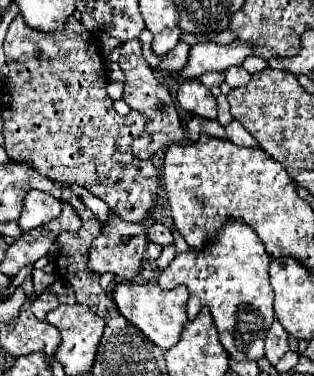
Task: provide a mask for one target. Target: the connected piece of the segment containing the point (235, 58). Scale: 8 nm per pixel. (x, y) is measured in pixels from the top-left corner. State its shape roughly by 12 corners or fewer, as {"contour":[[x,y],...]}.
{"contour":[[196,43],[180,71],[198,79],[252,55],[248,43]]}

